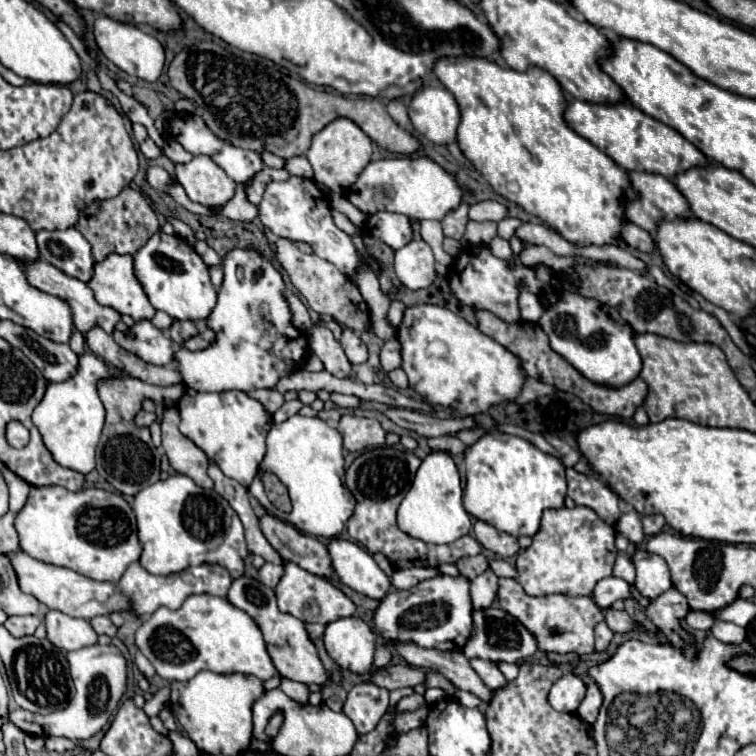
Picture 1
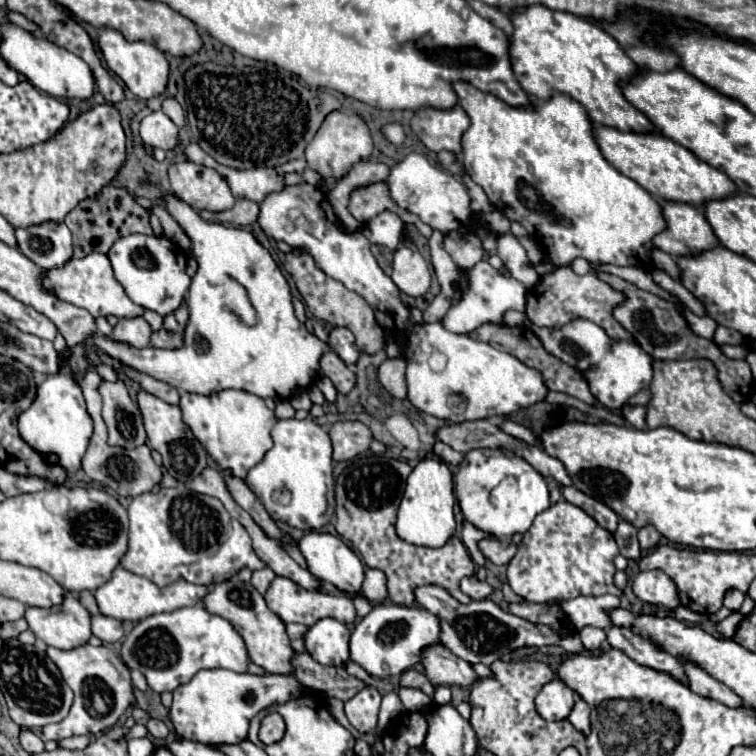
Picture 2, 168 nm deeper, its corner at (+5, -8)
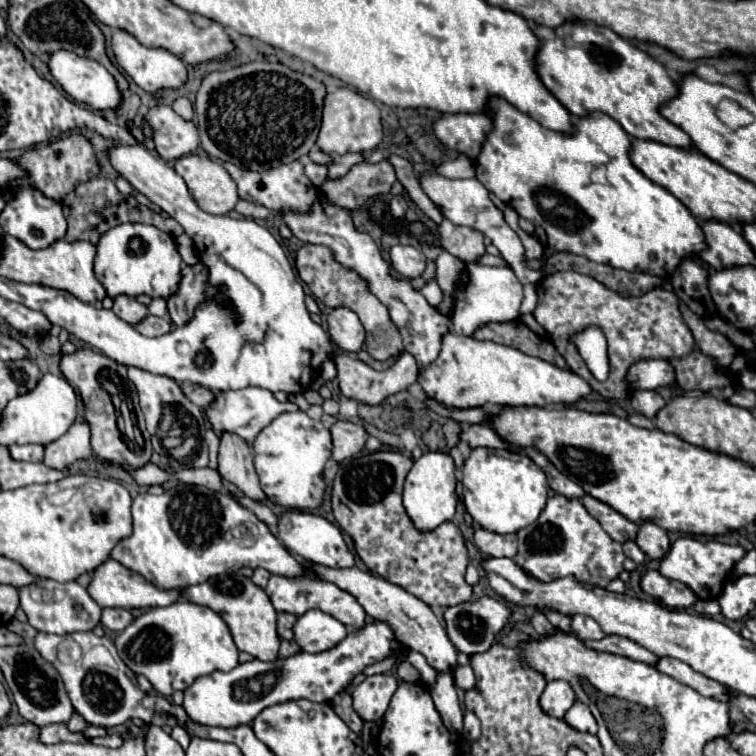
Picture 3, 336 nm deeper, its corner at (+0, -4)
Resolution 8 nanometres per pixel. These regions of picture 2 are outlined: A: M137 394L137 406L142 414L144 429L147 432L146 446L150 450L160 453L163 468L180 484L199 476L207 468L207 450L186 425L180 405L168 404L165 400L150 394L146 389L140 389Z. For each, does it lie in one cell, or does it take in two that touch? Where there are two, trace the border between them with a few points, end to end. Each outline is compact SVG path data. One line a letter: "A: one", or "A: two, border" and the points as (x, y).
A: one

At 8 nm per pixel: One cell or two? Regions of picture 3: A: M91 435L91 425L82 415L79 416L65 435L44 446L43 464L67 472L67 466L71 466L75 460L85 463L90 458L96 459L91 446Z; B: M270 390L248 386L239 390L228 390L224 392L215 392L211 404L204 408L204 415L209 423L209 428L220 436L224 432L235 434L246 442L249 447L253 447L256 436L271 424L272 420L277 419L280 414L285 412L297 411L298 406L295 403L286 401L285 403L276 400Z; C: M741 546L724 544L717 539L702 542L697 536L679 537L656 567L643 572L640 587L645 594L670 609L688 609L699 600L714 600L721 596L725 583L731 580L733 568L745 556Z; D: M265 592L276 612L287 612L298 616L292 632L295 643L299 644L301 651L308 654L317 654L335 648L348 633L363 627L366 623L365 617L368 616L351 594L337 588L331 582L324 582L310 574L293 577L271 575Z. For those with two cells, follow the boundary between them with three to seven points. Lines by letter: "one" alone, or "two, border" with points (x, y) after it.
A: one
B: one
C: two, border (656, 567), (666, 577), (682, 581), (697, 598)
D: two, border (298, 617), (307, 609), (321, 609), (336, 617), (348, 632)

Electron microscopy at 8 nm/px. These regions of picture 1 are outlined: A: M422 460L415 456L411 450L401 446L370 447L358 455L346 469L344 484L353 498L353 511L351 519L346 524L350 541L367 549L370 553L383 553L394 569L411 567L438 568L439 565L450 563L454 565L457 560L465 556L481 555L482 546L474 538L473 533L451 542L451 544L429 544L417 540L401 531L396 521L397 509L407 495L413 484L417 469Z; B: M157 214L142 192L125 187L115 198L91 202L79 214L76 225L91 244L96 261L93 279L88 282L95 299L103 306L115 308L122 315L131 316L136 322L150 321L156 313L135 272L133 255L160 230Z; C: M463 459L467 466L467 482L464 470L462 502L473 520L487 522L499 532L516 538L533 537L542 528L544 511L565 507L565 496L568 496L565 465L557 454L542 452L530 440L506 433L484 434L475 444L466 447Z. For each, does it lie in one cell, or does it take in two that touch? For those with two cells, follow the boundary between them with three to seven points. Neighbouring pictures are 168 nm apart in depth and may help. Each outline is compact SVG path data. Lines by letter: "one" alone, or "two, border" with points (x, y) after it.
A: one
B: two, border (132, 255), (110, 254), (101, 261), (96, 262)
C: one

